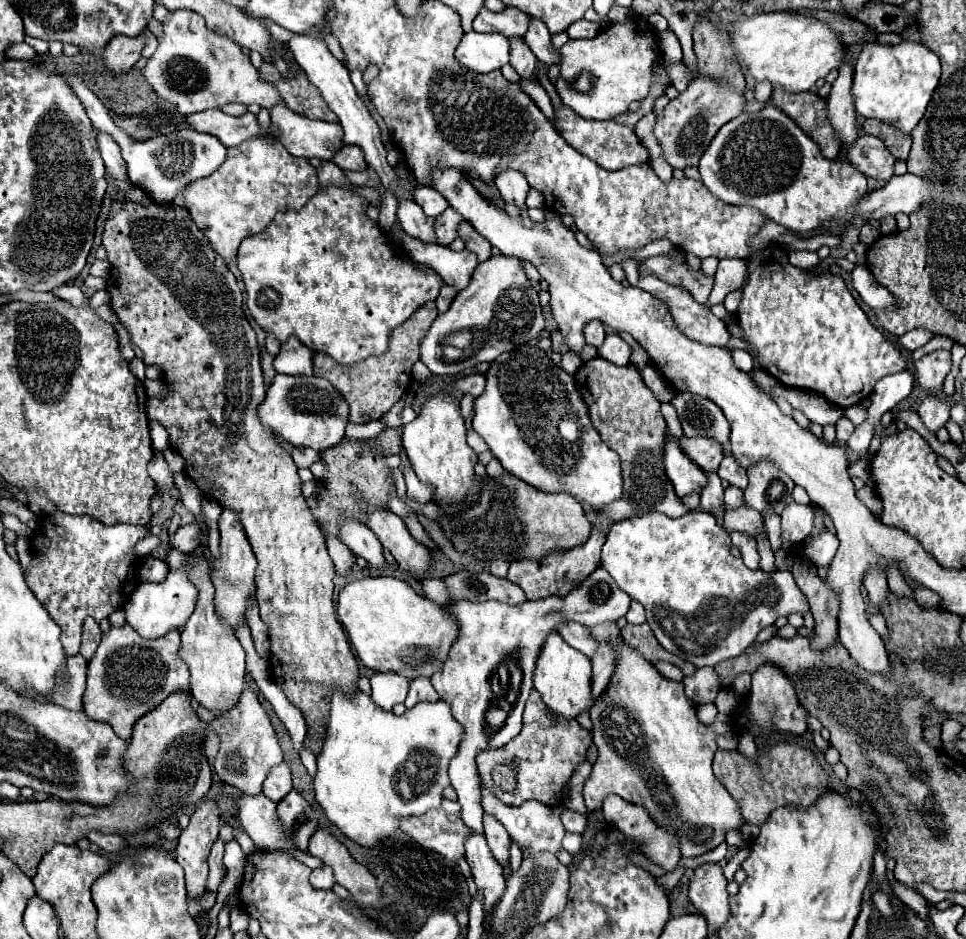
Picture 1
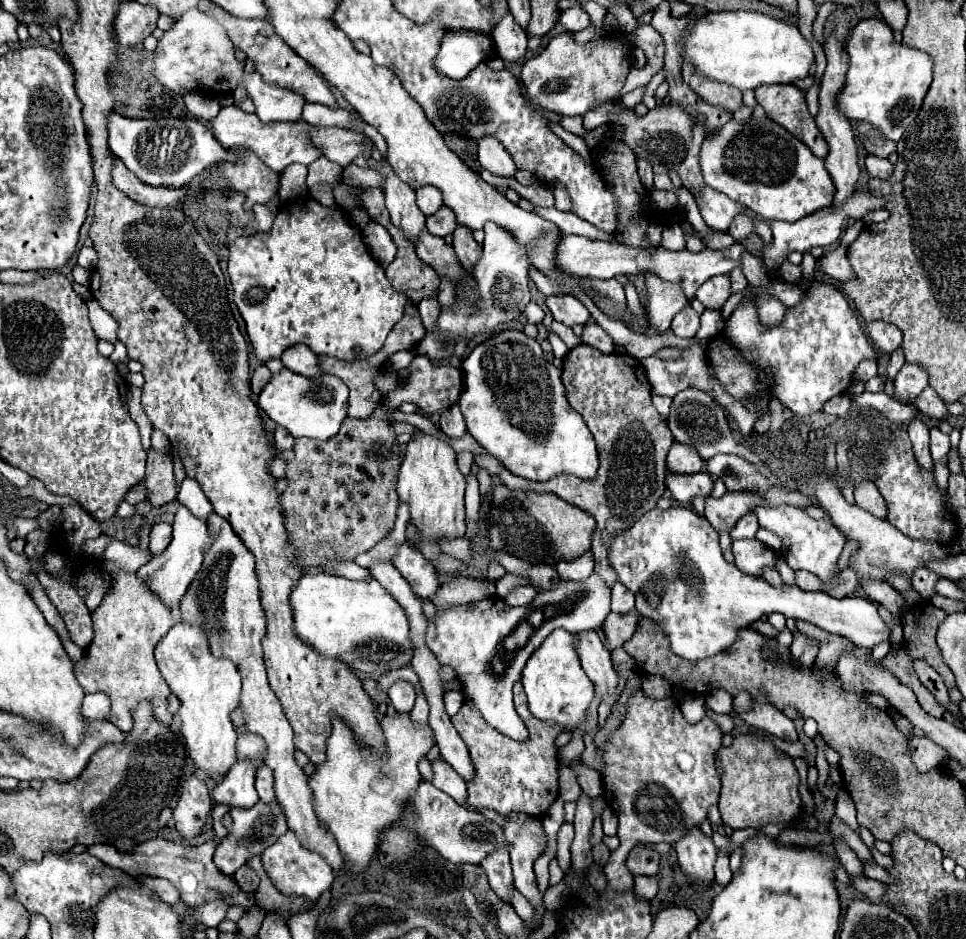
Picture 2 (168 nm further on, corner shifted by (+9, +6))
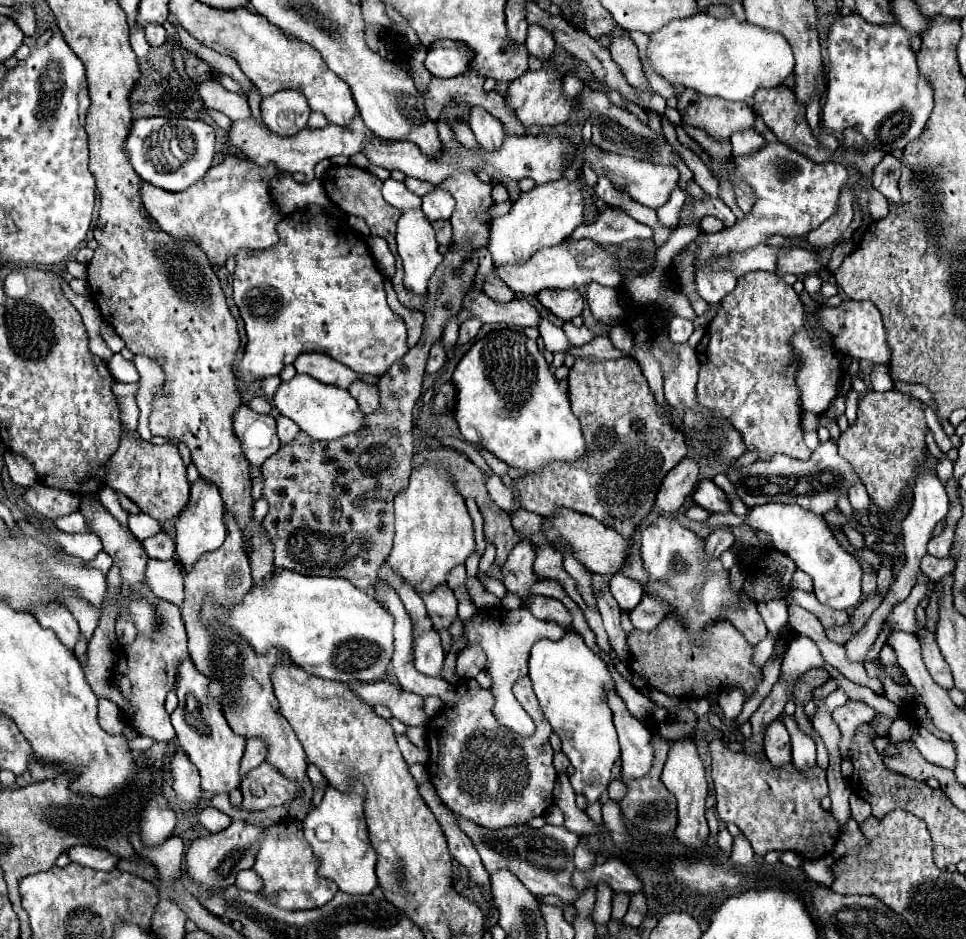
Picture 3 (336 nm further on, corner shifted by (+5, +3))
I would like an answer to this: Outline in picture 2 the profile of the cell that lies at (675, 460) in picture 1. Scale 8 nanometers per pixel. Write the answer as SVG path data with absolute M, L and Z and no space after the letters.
M704 472L692 476L668 476L666 486L672 492L672 498L678 502L690 502L694 496L710 496L714 482Z

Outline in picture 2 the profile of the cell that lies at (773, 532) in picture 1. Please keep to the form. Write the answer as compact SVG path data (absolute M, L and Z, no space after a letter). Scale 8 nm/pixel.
M750 512L750 514L742 516L742 518L738 520L738 524L730 530L730 538L732 538L732 540L736 540L736 538L738 538L738 540L742 540L742 538L754 538L756 530L758 530L756 518L754 518L752 512Z

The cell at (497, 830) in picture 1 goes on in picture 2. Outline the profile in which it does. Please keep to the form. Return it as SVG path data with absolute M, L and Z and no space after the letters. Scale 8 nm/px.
M500 850L500 852L492 852L492 856L488 856L488 860L484 860L484 864L480 864L488 876L488 884L490 888L498 894L500 900L510 904L510 888L514 886L512 880L512 868L510 868L510 858L508 852Z

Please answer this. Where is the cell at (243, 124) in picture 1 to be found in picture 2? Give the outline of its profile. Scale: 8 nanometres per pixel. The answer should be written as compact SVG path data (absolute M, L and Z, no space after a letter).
M226 106L212 120L214 136L224 148L246 148L254 152L270 170L284 172L286 166L300 162L304 166L312 164L322 156L322 150L310 140L312 126L304 120L298 122L262 122L256 114L246 114L238 106Z

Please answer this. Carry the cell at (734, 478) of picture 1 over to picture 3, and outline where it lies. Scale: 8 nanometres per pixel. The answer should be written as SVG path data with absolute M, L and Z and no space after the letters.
M820 443L808 461L796 461L788 455L776 453L766 461L756 461L746 467L730 467L726 471L728 479L736 487L736 495L744 501L746 507L764 505L764 503L798 503L812 513L824 515L836 507L838 495L846 493L852 481L858 477L850 463L838 455L836 443Z

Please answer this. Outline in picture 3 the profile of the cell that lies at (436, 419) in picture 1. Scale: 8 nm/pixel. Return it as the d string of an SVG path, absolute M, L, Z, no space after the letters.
M432 463L414 469L410 473L408 487L400 491L400 495L396 495L394 509L396 509L396 537L388 557L390 567L400 577L404 577L416 591L432 591L436 585L446 583L446 573L452 567L462 565L476 547L472 519L468 515L464 497L456 491L456 487L452 487L452 479L448 479L448 471L436 471Z

